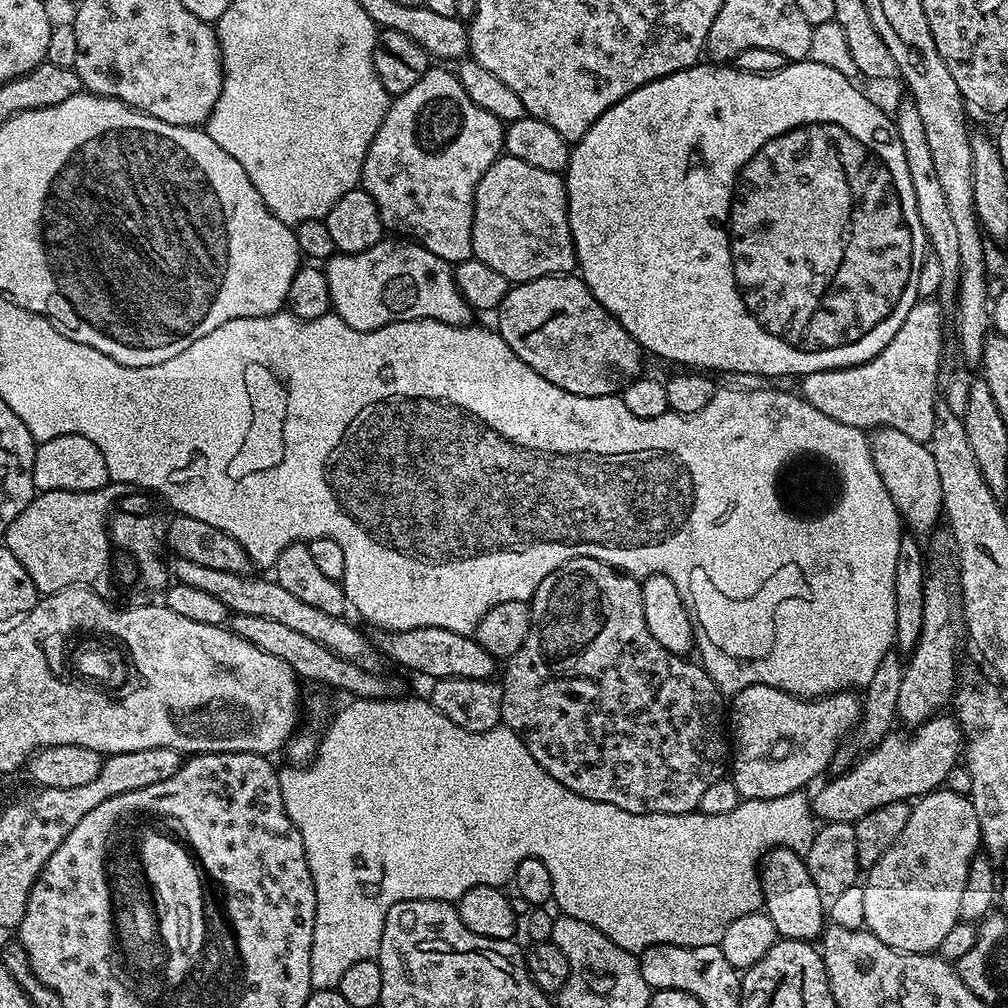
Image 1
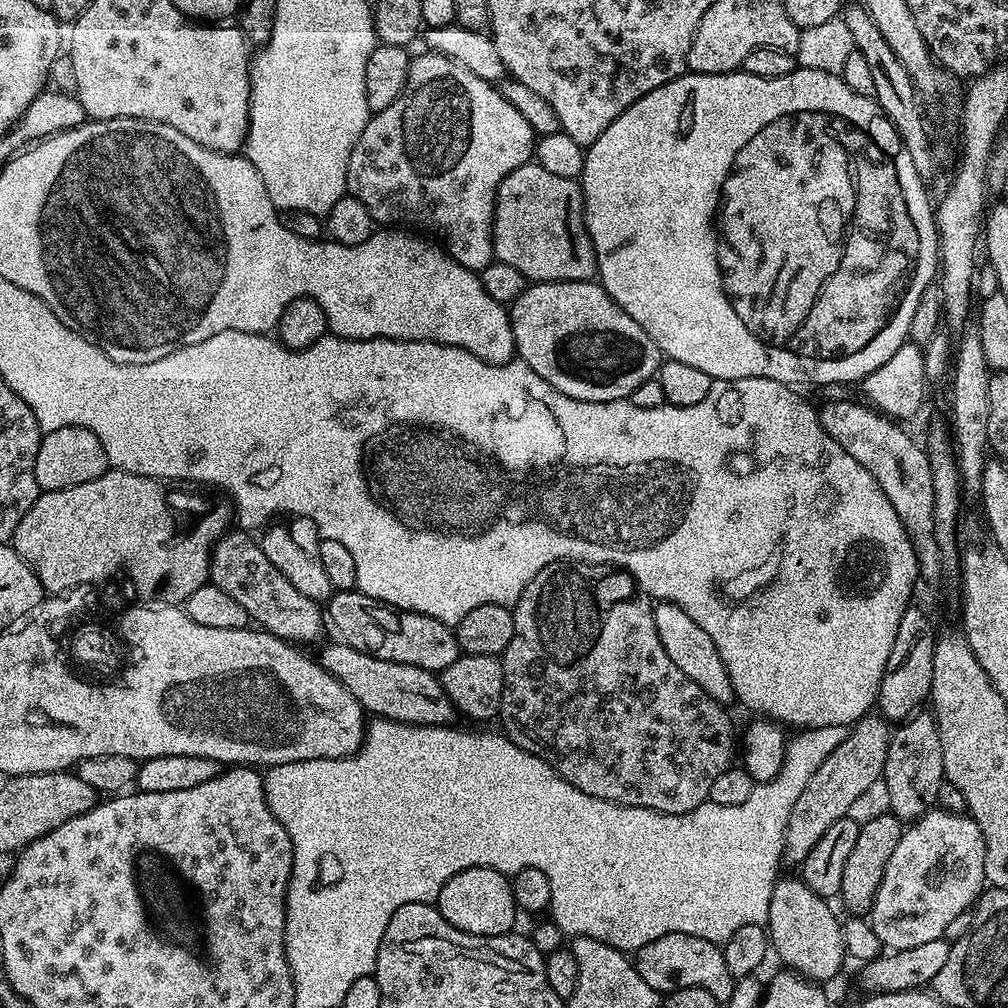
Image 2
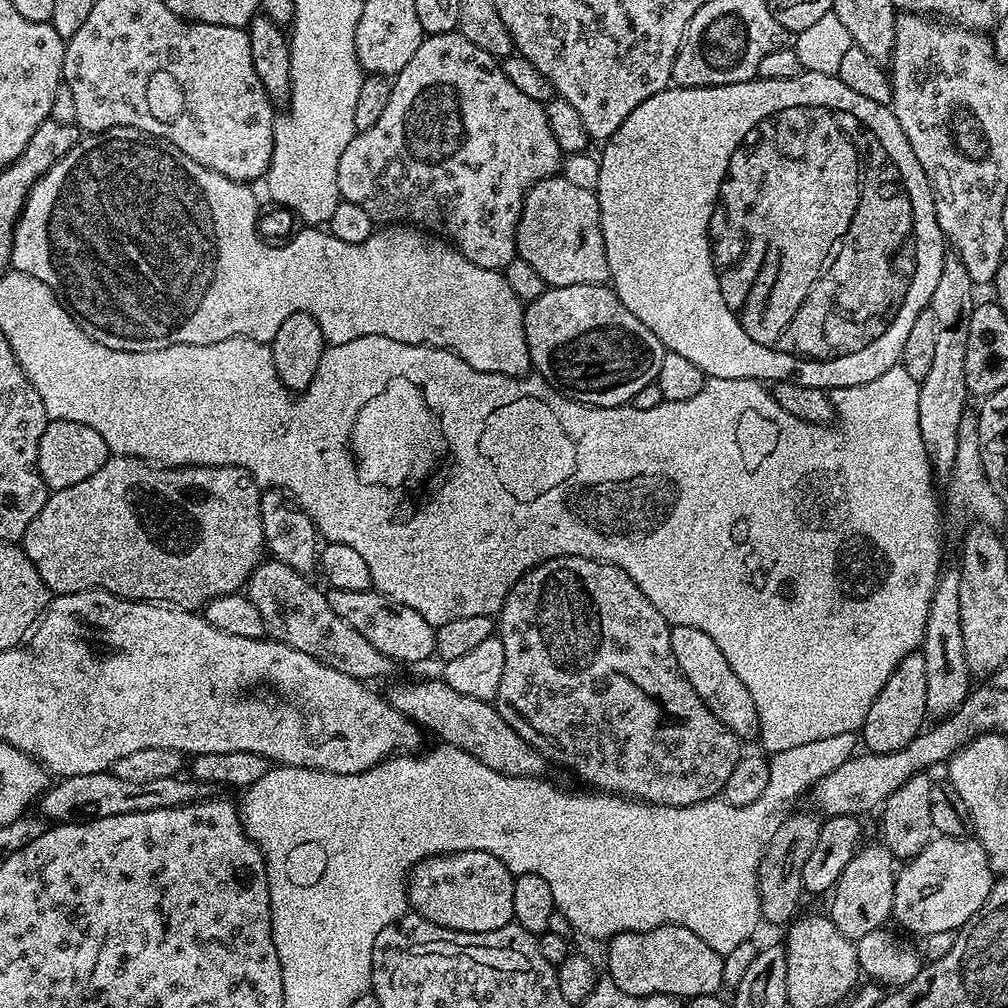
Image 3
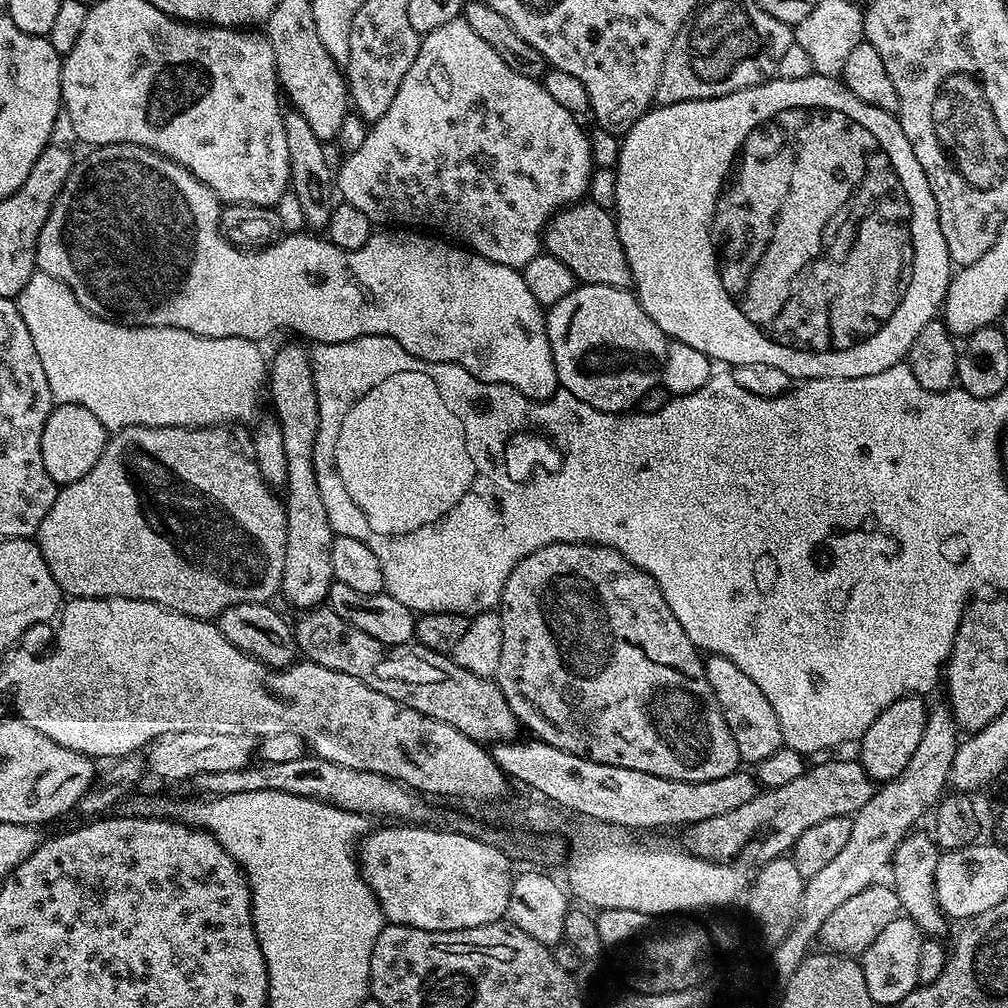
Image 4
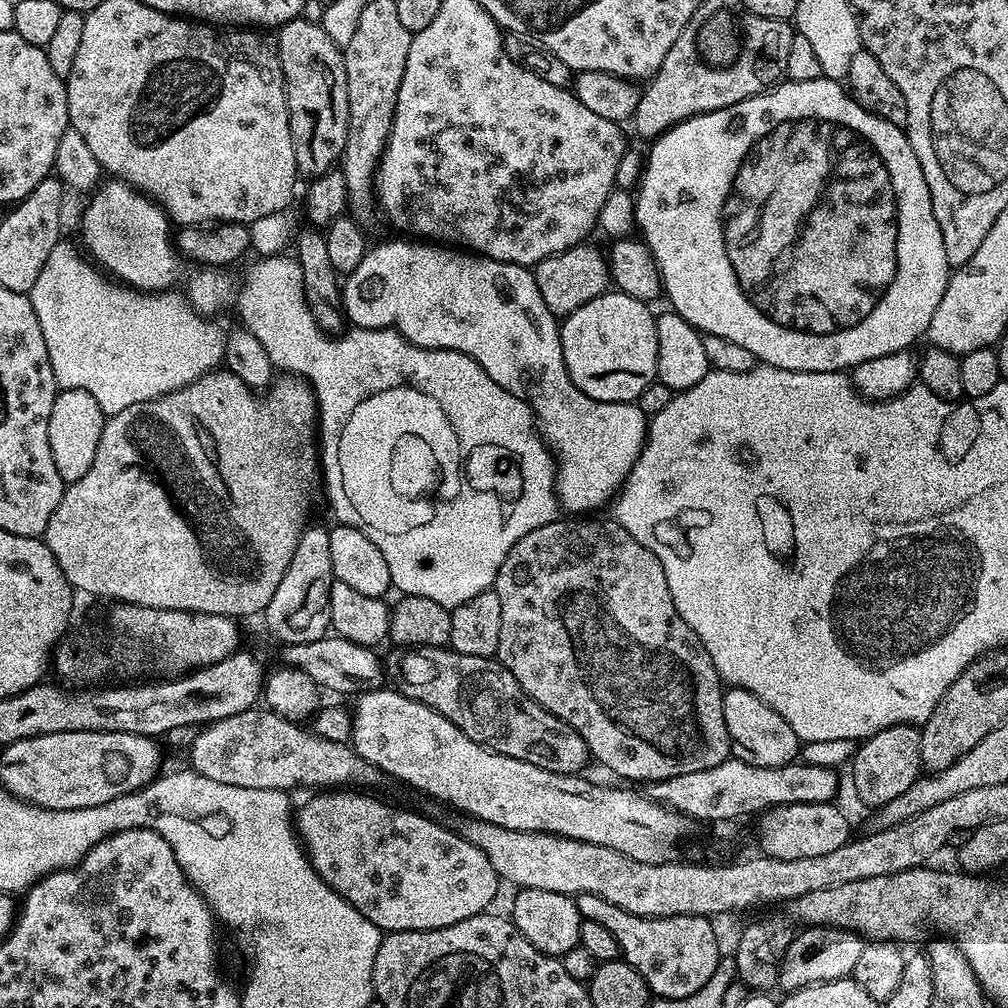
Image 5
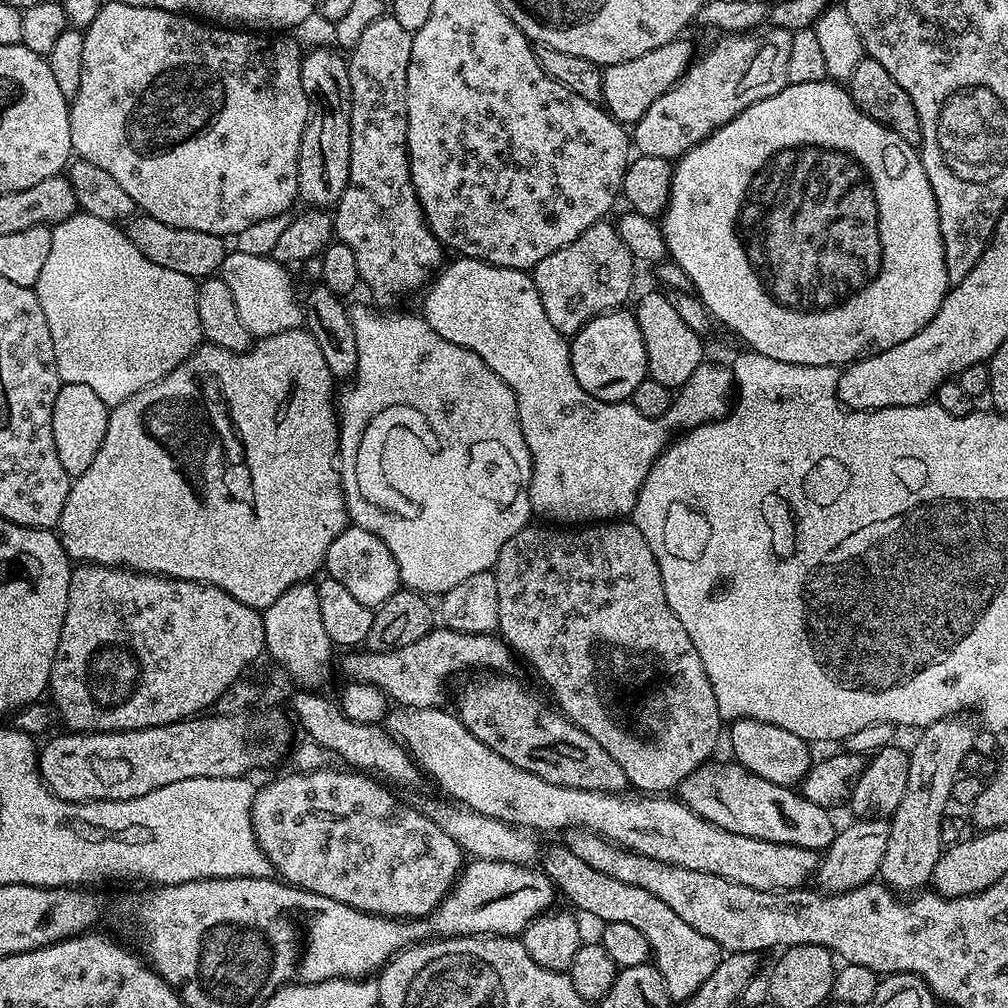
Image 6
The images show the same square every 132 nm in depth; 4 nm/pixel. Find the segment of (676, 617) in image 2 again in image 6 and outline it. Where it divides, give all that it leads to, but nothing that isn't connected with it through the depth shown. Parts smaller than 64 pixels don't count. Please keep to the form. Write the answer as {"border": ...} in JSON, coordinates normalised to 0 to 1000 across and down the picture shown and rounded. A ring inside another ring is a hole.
{"border":[[[728,714],[726,722],[726,746],[729,757],[735,758],[749,770],[760,772],[760,776],[774,778],[777,782],[793,779],[802,763],[808,757],[808,749],[803,735],[792,732],[792,728],[784,728],[784,724],[776,724],[776,720],[768,720],[764,716],[751,714]]]}

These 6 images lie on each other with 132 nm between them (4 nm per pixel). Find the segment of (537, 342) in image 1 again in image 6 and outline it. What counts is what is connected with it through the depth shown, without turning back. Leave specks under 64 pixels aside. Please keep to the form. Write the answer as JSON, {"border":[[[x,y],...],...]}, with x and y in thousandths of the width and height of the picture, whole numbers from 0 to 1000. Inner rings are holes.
{"border":[[[608,308],[590,313],[581,323],[566,334],[567,366],[573,383],[594,397],[606,401],[622,398],[629,391],[633,379],[643,373],[641,343],[637,339],[637,327],[626,309]]]}

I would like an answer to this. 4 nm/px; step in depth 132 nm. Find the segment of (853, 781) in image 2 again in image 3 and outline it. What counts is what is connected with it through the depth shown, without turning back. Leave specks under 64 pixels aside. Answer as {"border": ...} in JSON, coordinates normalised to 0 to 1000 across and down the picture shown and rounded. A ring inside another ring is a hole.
{"border":[[[790,806],[779,810],[772,819],[768,831],[760,839],[752,859],[752,887],[754,888],[754,908],[766,917],[781,918],[791,908],[790,900],[794,897],[794,889],[799,888],[796,875],[796,859],[800,859],[800,851],[804,851],[804,843],[812,835],[813,818],[813,809],[802,806]]]}

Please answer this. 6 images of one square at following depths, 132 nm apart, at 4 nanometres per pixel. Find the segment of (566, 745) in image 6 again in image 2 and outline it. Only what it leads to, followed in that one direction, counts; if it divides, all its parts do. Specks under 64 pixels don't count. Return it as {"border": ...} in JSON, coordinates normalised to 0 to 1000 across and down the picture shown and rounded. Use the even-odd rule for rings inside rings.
{"border":[[[230,526],[218,533],[210,541],[208,555],[206,558],[206,570],[209,578],[216,580],[221,587],[228,589],[228,593],[234,594],[246,610],[247,616],[254,615],[261,626],[267,627],[270,631],[275,631],[278,635],[284,635],[291,641],[306,641],[310,639],[321,627],[323,615],[319,610],[319,603],[314,596],[304,593],[304,589],[296,589],[296,585],[280,569],[276,569],[276,564],[272,563],[272,558],[260,550],[257,539],[246,540],[247,529],[242,526]]]}

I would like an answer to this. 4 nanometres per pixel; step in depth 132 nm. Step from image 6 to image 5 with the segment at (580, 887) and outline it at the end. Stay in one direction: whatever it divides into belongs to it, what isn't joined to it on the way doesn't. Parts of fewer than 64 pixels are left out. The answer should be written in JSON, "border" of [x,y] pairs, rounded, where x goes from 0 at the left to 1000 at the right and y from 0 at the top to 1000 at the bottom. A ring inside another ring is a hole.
{"border":[[[574,886],[570,890],[576,910],[585,915],[596,916],[608,929],[614,940],[614,947],[622,956],[631,962],[642,974],[643,983],[648,989],[656,992],[680,992],[704,974],[710,965],[712,954],[716,950],[714,933],[706,922],[707,914],[701,909],[630,909],[589,887]]]}

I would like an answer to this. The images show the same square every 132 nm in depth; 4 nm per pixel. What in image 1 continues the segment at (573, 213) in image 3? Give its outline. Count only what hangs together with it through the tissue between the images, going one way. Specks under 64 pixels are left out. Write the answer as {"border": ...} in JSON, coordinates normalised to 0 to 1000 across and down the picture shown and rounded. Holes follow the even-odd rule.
{"border":[[[498,153],[488,162],[486,169],[478,173],[470,196],[470,220],[468,221],[468,253],[493,272],[498,272],[505,283],[521,282],[539,274],[559,274],[571,266],[571,249],[563,219],[563,189],[560,175],[546,169],[534,169],[518,157]]]}

